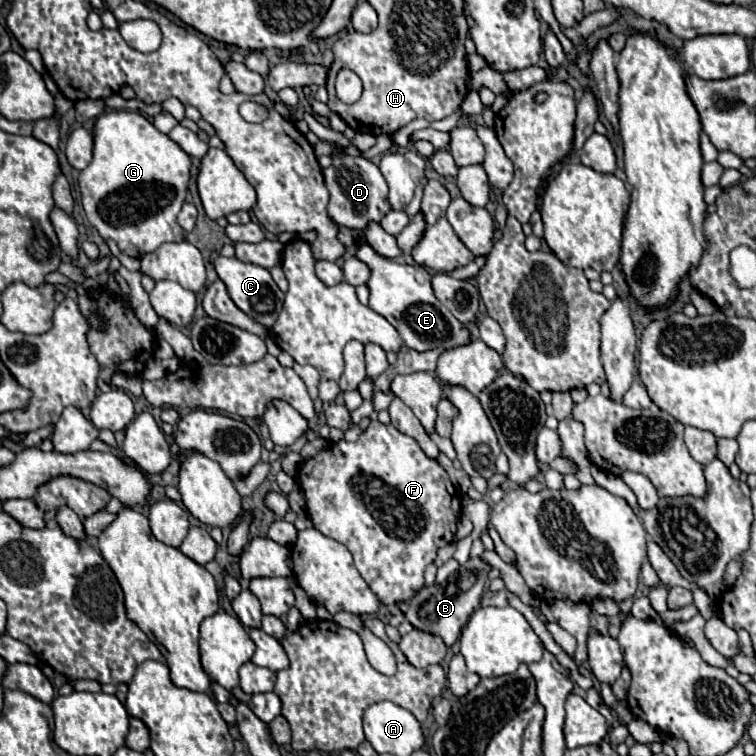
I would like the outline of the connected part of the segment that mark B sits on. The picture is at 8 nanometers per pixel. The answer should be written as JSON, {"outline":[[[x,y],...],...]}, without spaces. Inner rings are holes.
{"outline":[[[480,558],[468,560],[464,566],[460,566],[460,570],[456,574],[448,576],[446,584],[422,588],[410,600],[410,606],[408,606],[408,612],[406,612],[406,620],[418,630],[424,630],[428,634],[440,636],[444,640],[444,644],[450,648],[460,638],[462,626],[468,622],[470,614],[478,606],[480,596],[484,592],[484,584],[486,584],[488,572],[490,572],[490,566],[486,562],[482,562]]]}

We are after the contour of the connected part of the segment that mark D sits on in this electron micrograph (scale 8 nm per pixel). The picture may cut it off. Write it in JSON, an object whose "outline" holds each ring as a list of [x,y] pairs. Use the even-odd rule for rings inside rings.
{"outline":[[[332,144],[336,150],[332,152],[332,166],[324,168],[324,182],[330,192],[328,216],[336,226],[344,226],[350,230],[364,232],[368,222],[380,222],[392,208],[388,202],[388,186],[380,172],[380,168],[366,158],[352,158],[344,152],[344,146]]]}

